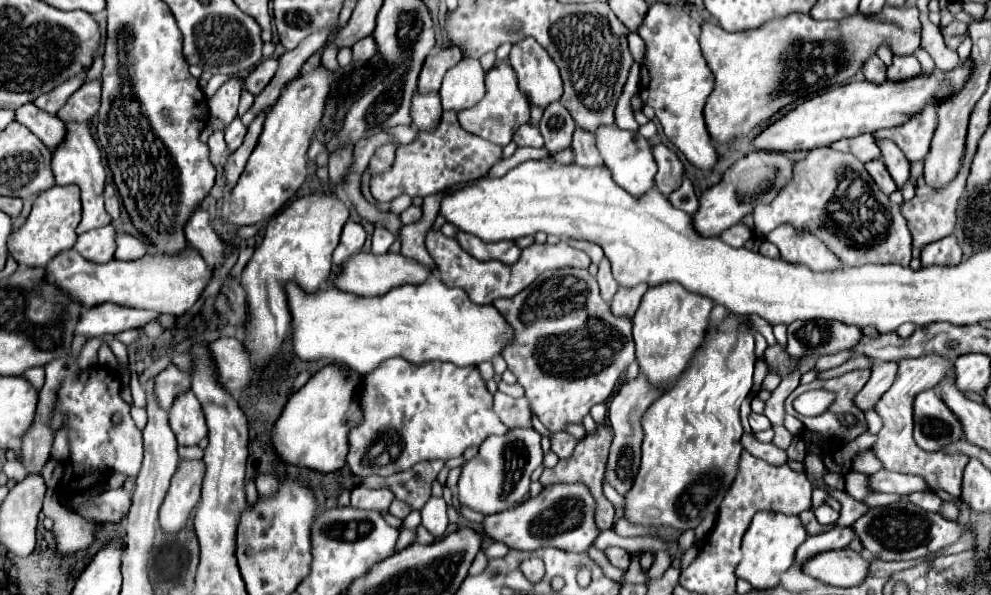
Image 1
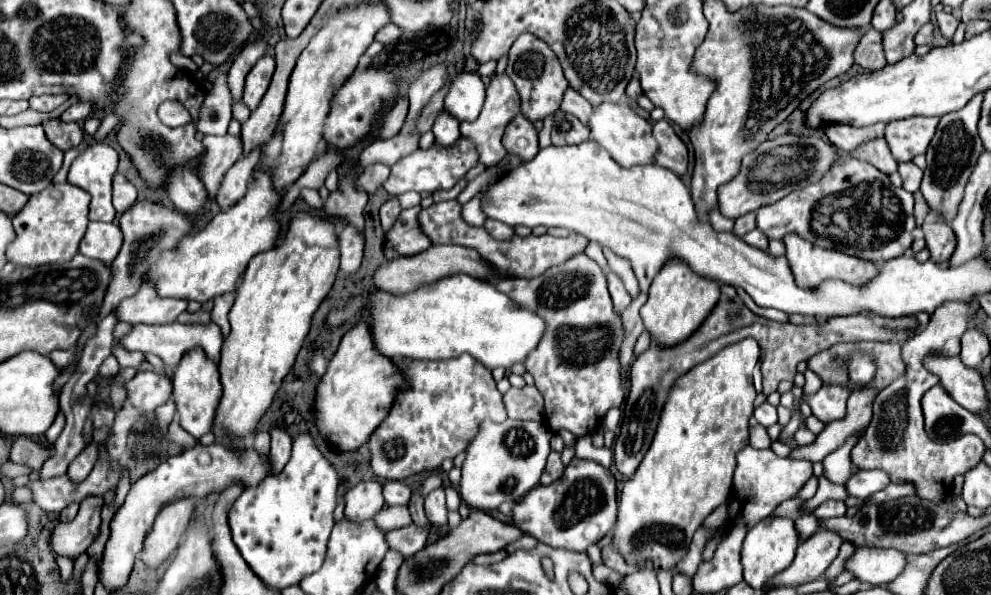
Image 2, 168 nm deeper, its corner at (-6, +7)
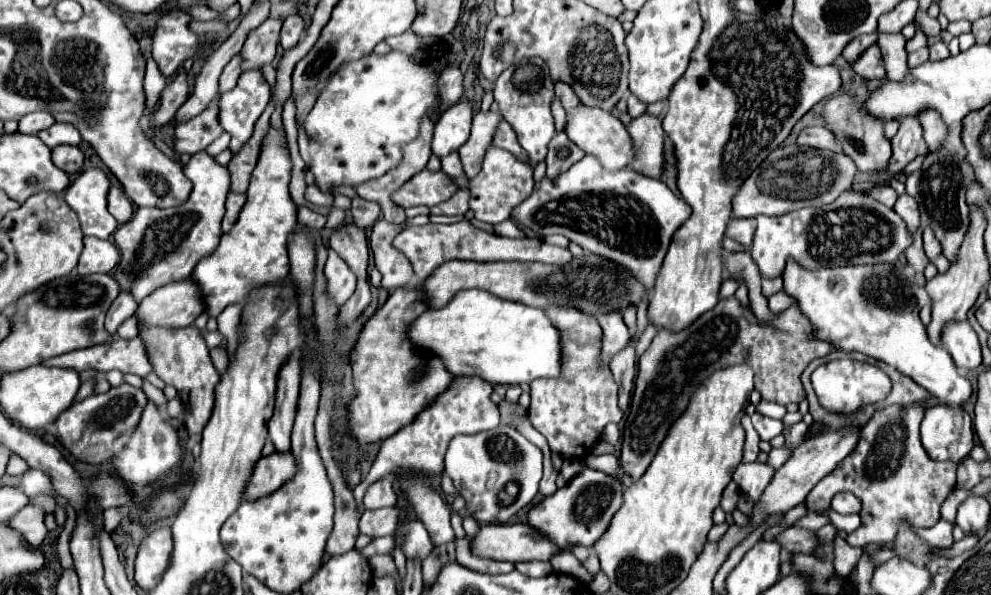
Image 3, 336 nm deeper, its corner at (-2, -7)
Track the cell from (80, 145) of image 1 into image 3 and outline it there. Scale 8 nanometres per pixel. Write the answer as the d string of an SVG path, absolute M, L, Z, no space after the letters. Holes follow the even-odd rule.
M90 167L82 171L74 183L66 189L66 203L78 213L82 223L82 233L108 239L118 223L108 211L106 195L110 189L110 181L102 169Z

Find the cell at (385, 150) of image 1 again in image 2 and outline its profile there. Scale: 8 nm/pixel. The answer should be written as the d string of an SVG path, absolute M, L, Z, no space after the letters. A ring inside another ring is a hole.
M372 165L360 173L360 177L356 179L356 189L372 195L378 187L382 187L382 183L388 179L388 175L390 175L390 167Z

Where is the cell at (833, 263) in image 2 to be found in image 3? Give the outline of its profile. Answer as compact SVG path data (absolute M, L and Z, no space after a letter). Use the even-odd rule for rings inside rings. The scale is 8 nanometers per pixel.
M788 259L782 279L784 291L798 301L800 311L818 329L818 339L830 341L840 351L860 351L900 369L946 405L962 407L970 399L970 381L958 373L946 349L930 343L926 327L918 317L916 299L900 267L858 265L806 269L794 259Z

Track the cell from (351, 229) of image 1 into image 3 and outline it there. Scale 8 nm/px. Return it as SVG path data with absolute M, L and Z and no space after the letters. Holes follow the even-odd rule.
M328 249L328 261L324 267L324 275L328 279L328 293L332 295L334 303L342 307L356 287L356 275L348 267L348 263L344 263L344 259L332 249Z

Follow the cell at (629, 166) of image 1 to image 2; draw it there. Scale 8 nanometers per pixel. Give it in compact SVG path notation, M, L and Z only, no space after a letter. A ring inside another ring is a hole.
M604 103L594 107L588 127L592 131L592 139L600 143L622 167L652 163L656 153L656 139L652 137L652 125L626 103Z

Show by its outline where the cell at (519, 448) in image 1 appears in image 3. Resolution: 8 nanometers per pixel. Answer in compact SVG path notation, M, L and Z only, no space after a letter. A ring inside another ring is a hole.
M496 427L476 435L456 435L446 451L444 473L466 501L466 511L482 525L506 523L538 493L542 451L512 427Z

